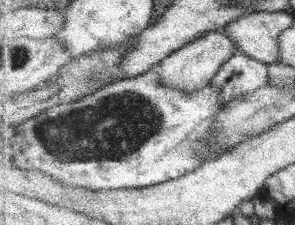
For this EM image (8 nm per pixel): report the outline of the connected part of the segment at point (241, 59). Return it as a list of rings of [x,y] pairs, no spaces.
[[[239,52],[225,63],[212,80],[213,86],[222,92],[226,102],[238,96],[255,92],[269,83],[268,64]]]

